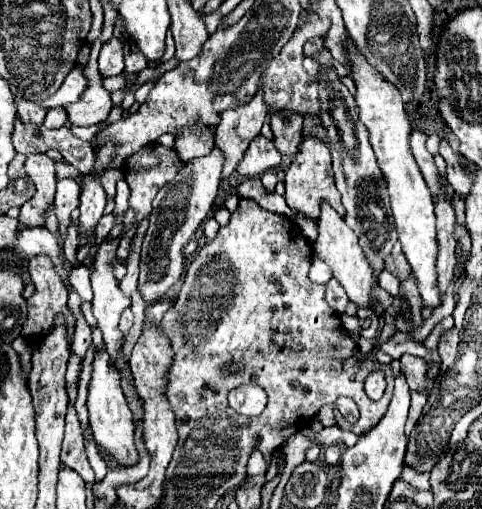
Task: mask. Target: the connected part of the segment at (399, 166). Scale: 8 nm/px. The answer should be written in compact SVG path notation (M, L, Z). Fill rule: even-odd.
M349 44L347 48L353 80L357 84L357 106L359 106L359 118L369 130L369 142L375 150L375 156L379 160L379 166L387 180L387 190L391 196L391 210L395 218L395 226L399 232L399 242L403 246L403 254L407 262L411 264L411 270L417 278L419 294L423 300L423 306L437 308L441 304L441 294L437 288L437 238L435 238L435 212L433 212L433 200L427 190L427 184L419 172L419 166L411 154L409 146L409 134L411 134L411 122L405 114L405 106L401 100L399 90L385 82L373 66L359 54L355 44Z

